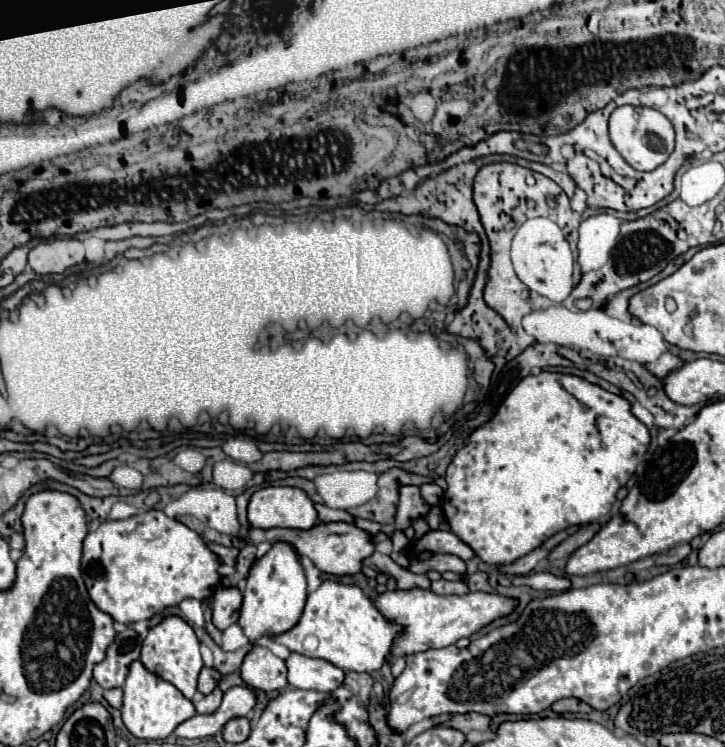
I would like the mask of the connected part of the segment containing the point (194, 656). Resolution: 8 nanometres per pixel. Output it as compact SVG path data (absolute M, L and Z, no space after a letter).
M168 615L164 617L156 627L152 627L148 631L148 637L142 643L142 653L140 653L140 661L156 675L160 675L162 679L166 679L168 683L172 683L186 699L192 699L196 693L196 681L198 681L198 673L202 669L202 657L200 657L200 641L194 633L194 629L176 615Z

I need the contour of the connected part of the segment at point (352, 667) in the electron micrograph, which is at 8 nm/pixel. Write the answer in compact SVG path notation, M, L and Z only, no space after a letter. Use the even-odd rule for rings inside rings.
M326 579L316 591L308 593L302 617L298 623L280 635L274 635L272 641L286 645L290 651L302 653L306 657L324 659L342 671L366 671L372 673L382 667L382 663L390 657L390 647L394 637L398 637L400 625L392 625L382 617L382 613L372 605L370 597L362 593L360 587L336 583ZM314 635L318 639L318 647L312 651L304 649L304 639Z

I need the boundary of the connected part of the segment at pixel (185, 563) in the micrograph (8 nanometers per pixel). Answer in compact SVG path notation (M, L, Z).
M158 509L140 511L122 521L102 521L96 531L90 531L82 549L82 577L94 605L108 613L118 623L148 621L166 607L178 605L182 599L210 599L212 587L220 583L218 557L206 547L202 537L176 519L166 517Z

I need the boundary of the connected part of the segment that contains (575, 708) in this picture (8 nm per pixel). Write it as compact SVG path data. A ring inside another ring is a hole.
M568 697L568 699L560 699L552 705L552 711L554 713L588 713L590 707L586 703L582 703L580 699L574 699L574 697Z

